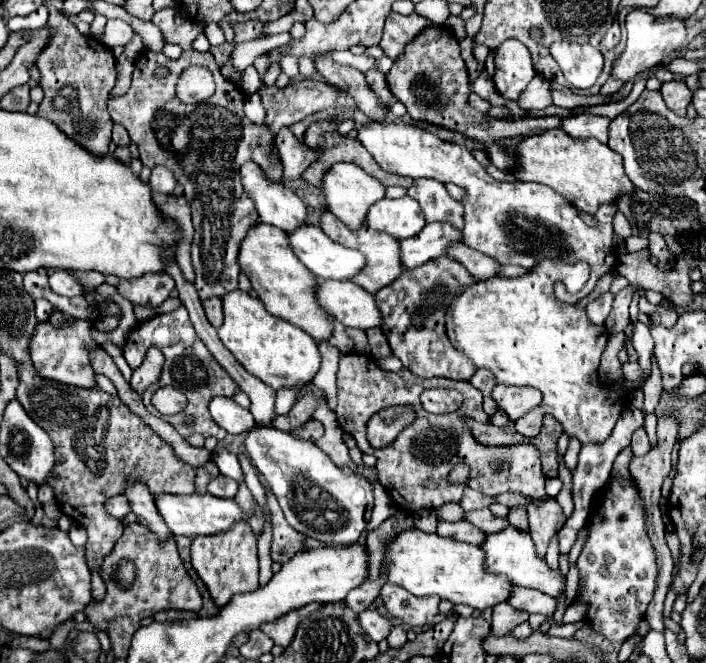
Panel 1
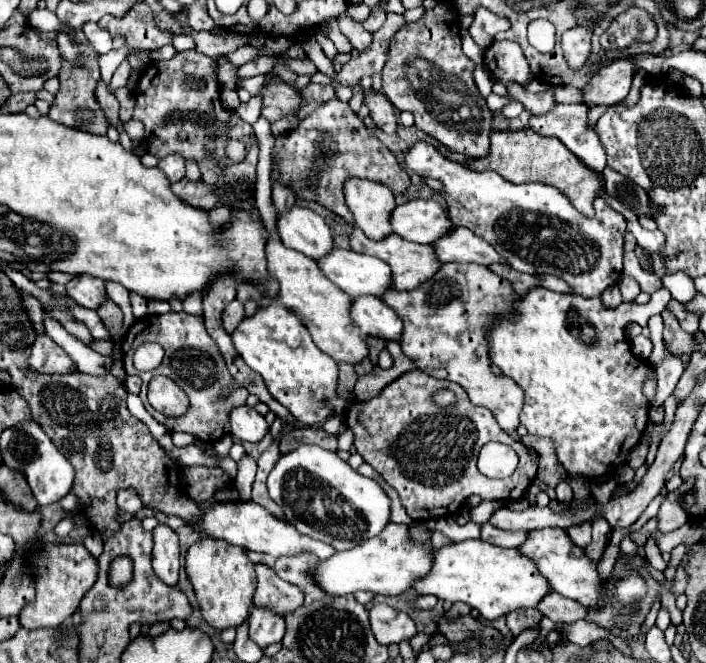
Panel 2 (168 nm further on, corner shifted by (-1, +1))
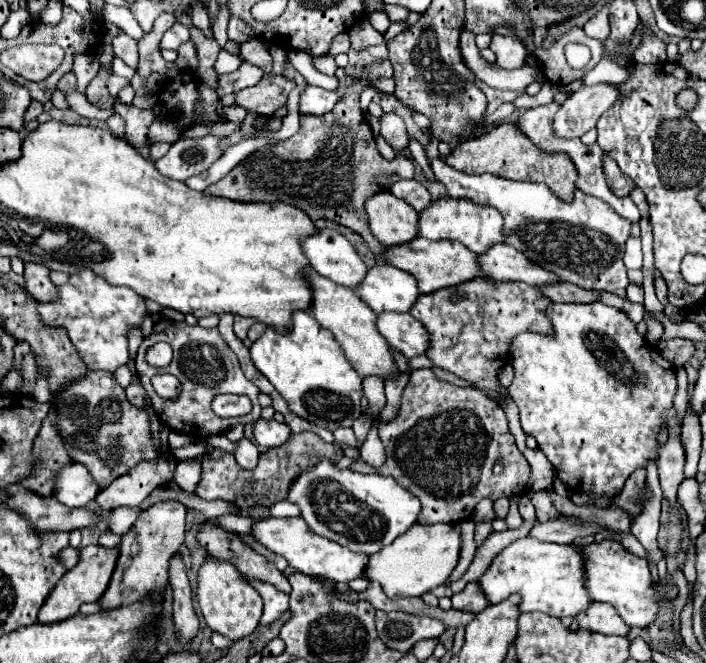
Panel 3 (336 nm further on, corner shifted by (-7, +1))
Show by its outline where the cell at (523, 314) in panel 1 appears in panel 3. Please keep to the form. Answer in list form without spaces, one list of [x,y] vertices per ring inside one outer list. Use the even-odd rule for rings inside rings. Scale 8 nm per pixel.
[[[600,301],[596,303],[550,303],[548,305],[548,311],[546,311],[548,319],[552,321],[552,327],[554,327],[554,333],[548,333],[548,335],[542,335],[542,333],[520,333],[516,337],[516,341],[510,343],[510,357],[512,357],[512,367],[514,367],[514,381],[512,385],[508,387],[510,391],[510,397],[512,401],[518,405],[520,409],[520,421],[522,421],[522,429],[526,435],[534,435],[536,441],[538,441],[538,447],[544,451],[544,455],[550,459],[550,463],[554,465],[556,469],[556,475],[560,481],[564,481],[568,485],[568,489],[572,491],[580,491],[580,493],[594,493],[594,495],[608,495],[608,497],[614,497],[622,491],[626,479],[630,477],[630,473],[638,467],[646,467],[646,461],[648,459],[656,459],[658,463],[658,473],[660,473],[660,485],[662,485],[662,491],[666,495],[666,499],[670,501],[670,521],[664,529],[660,529],[658,533],[658,545],[662,551],[668,551],[668,553],[676,553],[680,549],[680,541],[682,541],[682,525],[680,525],[680,519],[674,515],[674,501],[676,501],[676,489],[678,485],[682,483],[684,479],[684,449],[680,445],[680,427],[678,427],[678,419],[676,419],[676,413],[674,413],[674,405],[672,405],[672,399],[674,399],[674,393],[676,393],[676,371],[674,371],[674,365],[668,363],[636,329],[634,329],[634,323],[632,319],[628,319],[628,315],[616,307],[610,307],[610,305],[604,305]],[[662,417],[666,417],[668,421],[668,427],[670,427],[670,439],[668,443],[664,445],[664,449],[656,449],[656,433],[660,429],[660,423],[662,423]]]

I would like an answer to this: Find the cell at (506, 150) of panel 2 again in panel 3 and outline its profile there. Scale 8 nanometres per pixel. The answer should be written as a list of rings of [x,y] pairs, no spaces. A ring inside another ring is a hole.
[[[512,123],[498,125],[478,139],[454,147],[446,163],[462,173],[494,173],[514,181],[542,181],[568,203],[574,199],[576,191],[576,169],[572,159],[568,159],[568,155],[544,155],[544,151],[532,147],[532,141],[524,139],[524,135],[520,135]]]

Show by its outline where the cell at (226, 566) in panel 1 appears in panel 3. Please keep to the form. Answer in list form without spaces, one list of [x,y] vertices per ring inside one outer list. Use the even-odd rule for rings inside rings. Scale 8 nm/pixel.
[[[208,555],[198,571],[196,597],[200,603],[200,611],[206,619],[206,625],[212,631],[216,631],[232,641],[238,641],[238,639],[250,635],[258,627],[258,621],[262,615],[262,599],[254,591],[254,587],[246,581],[246,577],[242,573],[238,573],[234,563],[218,561],[212,555]]]

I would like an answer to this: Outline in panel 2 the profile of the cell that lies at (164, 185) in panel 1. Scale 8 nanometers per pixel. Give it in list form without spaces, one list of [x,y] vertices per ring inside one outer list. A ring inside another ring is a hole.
[[[172,153],[164,159],[160,159],[158,169],[162,169],[166,173],[166,177],[170,179],[170,183],[174,183],[174,181],[180,181],[184,177],[184,173],[186,173],[184,165],[186,165],[186,159],[178,153]]]

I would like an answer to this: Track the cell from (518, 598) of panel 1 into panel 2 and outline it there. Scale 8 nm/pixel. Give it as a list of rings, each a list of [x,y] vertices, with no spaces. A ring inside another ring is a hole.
[[[558,593],[546,595],[546,599],[542,599],[538,609],[554,623],[574,623],[588,615],[588,607],[580,605],[578,601],[566,599]]]

